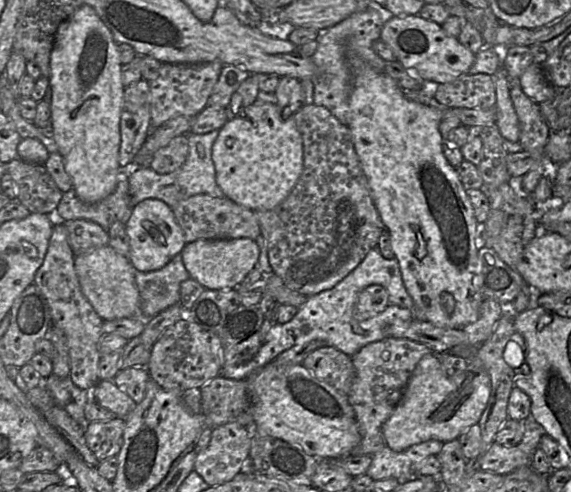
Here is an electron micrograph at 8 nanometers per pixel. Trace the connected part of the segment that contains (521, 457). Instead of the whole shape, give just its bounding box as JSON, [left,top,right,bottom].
[480,442,531,475]

